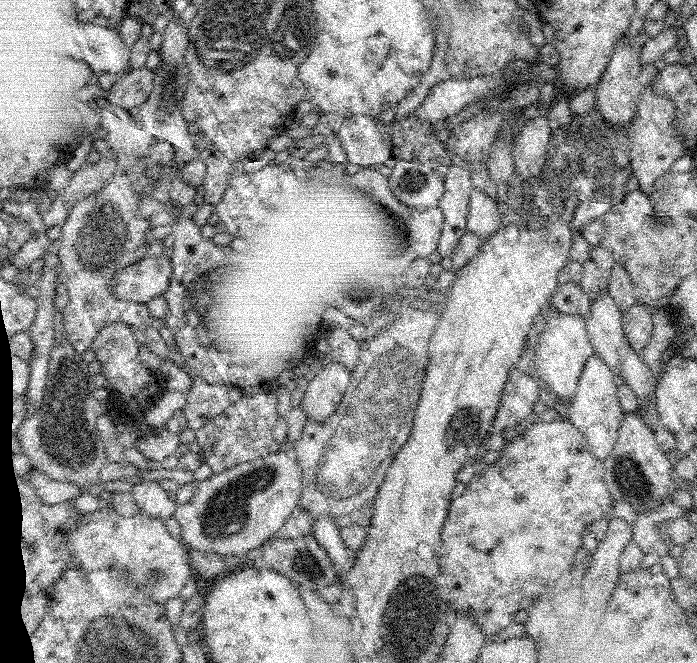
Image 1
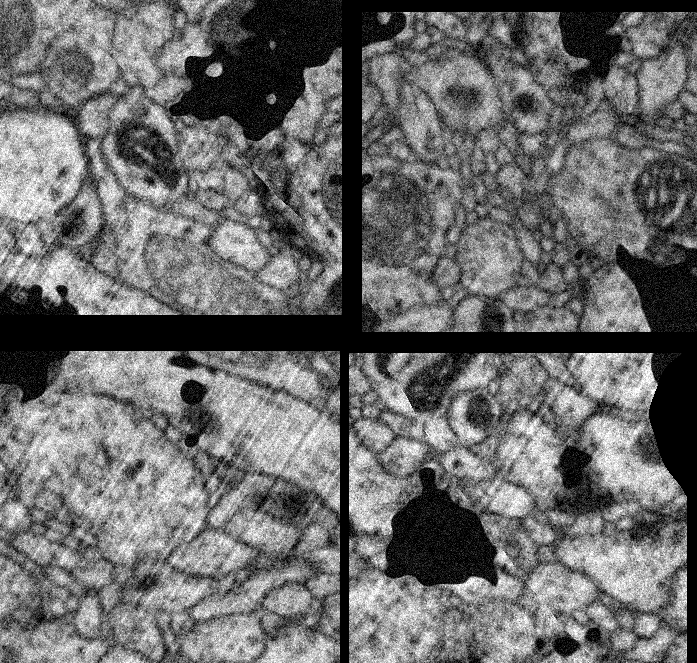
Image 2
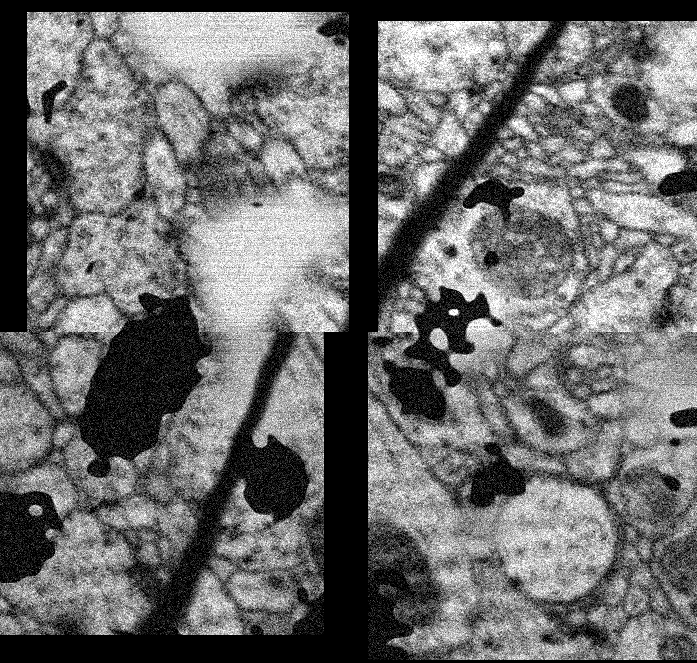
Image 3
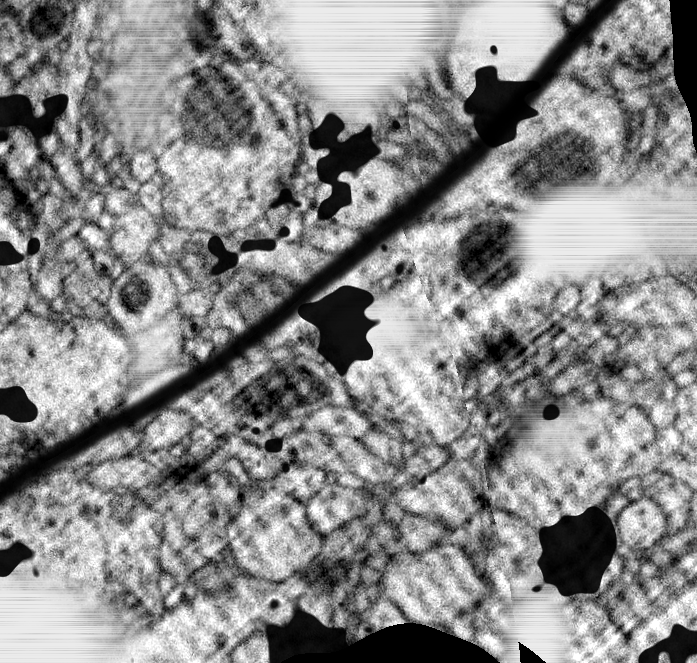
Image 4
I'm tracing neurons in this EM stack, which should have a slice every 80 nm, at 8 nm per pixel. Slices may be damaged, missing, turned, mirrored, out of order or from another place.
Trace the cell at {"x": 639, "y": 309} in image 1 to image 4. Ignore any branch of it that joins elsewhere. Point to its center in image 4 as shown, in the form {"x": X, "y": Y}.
{"x": 303, "y": 482}

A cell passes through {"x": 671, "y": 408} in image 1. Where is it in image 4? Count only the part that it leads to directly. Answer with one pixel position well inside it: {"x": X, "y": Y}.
{"x": 337, "y": 506}

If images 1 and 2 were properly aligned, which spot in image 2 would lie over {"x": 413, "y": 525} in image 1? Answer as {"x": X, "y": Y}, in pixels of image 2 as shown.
{"x": 110, "y": 364}

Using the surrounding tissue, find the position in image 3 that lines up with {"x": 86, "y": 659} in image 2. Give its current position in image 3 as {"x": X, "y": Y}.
{"x": 78, "y": 523}

